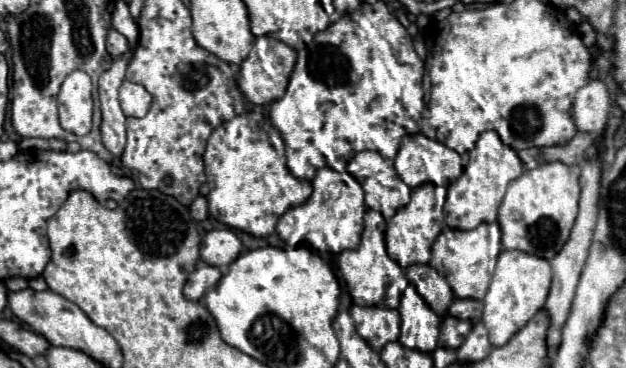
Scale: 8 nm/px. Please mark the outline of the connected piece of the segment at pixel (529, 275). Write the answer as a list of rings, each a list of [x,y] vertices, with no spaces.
[[[496,222],[486,225],[488,225],[488,255],[492,261],[496,261],[496,265],[494,265],[494,273],[490,277],[488,293],[484,297],[482,323],[488,329],[490,343],[494,347],[500,347],[500,345],[506,345],[506,341],[518,329],[522,329],[522,325],[526,325],[538,309],[544,307],[544,301],[550,291],[552,271],[550,271],[550,261],[546,261],[542,257],[534,257],[534,255],[522,253],[522,251],[506,251],[506,249],[500,253],[502,250],[500,226]]]

